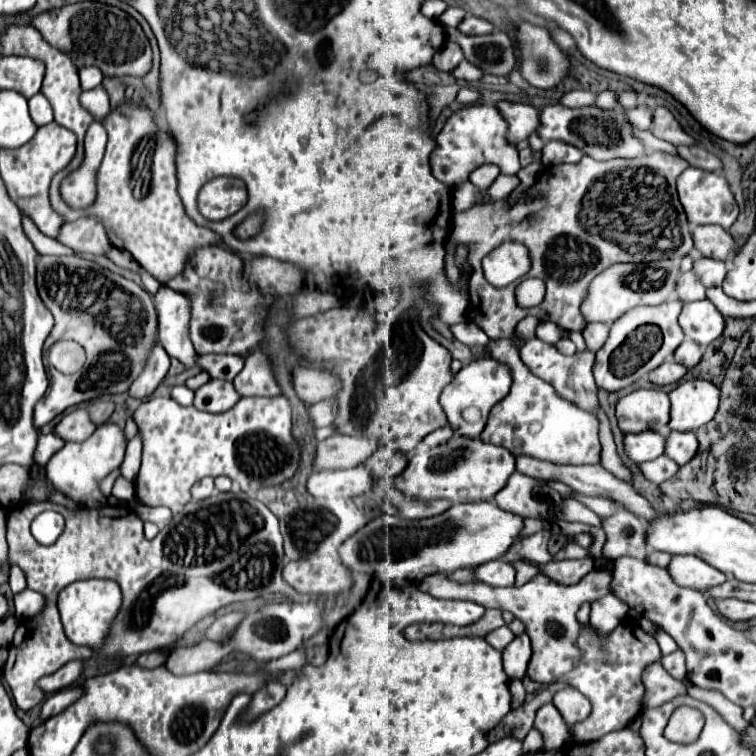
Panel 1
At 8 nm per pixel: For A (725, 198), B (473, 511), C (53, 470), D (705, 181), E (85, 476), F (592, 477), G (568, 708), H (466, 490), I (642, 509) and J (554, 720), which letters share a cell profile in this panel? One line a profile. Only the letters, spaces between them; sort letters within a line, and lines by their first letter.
A D
B
C E
F I
G
H
J

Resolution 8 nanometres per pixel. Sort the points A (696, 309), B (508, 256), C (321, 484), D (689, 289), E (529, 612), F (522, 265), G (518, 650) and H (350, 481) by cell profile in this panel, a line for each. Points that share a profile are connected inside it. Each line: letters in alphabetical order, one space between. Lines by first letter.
A
B F
C H
D
E
G

